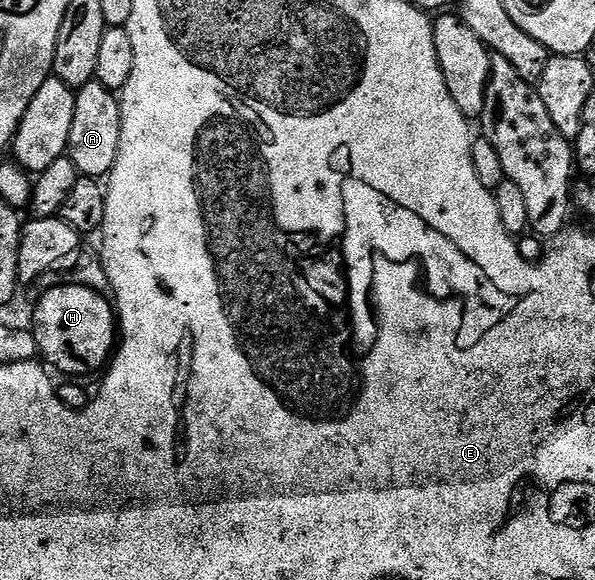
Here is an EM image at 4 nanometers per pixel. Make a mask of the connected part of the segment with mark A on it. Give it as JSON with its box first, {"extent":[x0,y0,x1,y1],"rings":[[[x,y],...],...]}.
{"extent":[66,80,121,178],"rings":[[[96,80],[76,90],[74,123],[70,126],[70,143],[66,155],[74,167],[78,167],[81,177],[107,178],[118,159],[121,131],[120,99],[113,90],[102,87],[102,83]]]}

